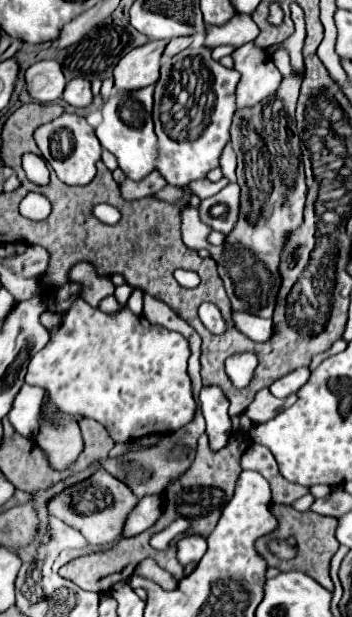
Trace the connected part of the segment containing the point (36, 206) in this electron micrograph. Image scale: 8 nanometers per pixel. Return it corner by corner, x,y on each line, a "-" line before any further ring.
27,193
19,205
21,215
27,219
45,219
51,213
51,203
41,193

